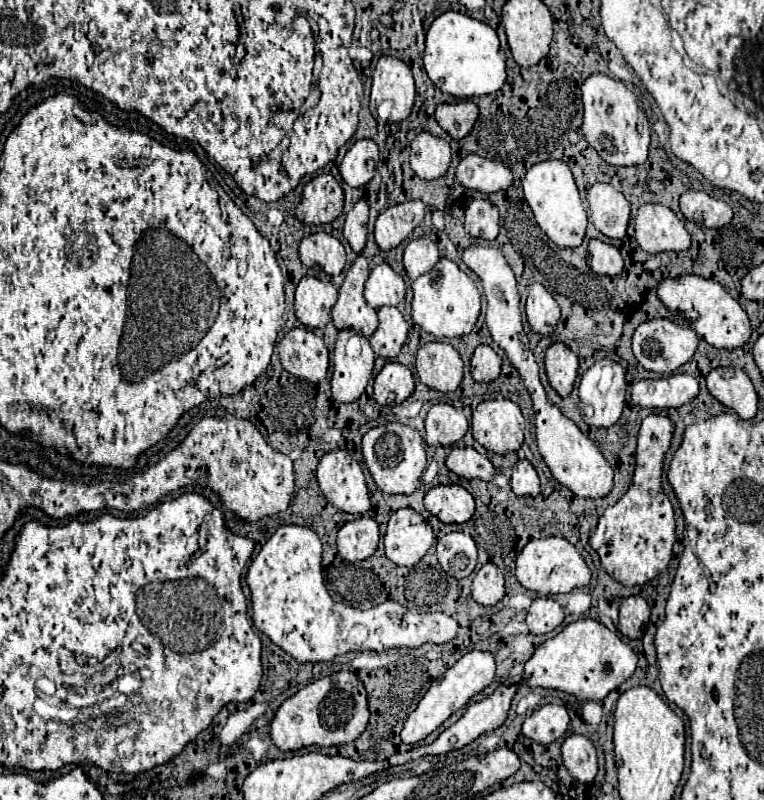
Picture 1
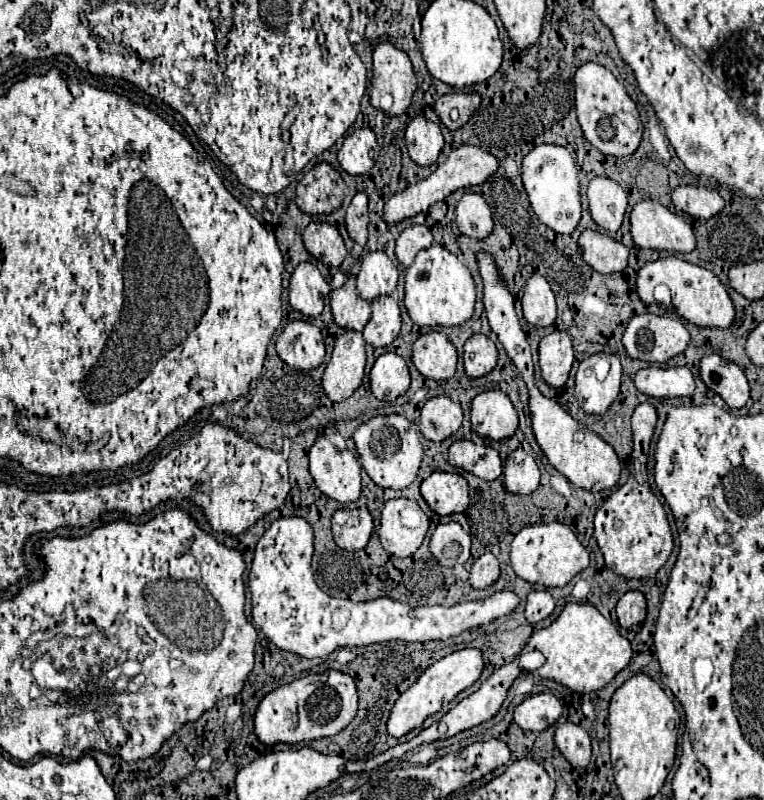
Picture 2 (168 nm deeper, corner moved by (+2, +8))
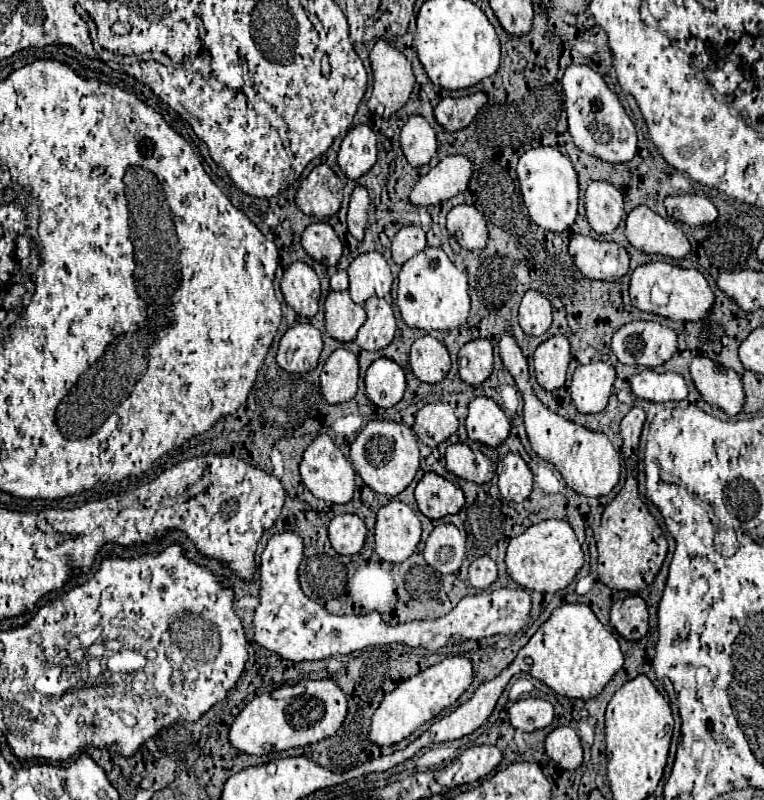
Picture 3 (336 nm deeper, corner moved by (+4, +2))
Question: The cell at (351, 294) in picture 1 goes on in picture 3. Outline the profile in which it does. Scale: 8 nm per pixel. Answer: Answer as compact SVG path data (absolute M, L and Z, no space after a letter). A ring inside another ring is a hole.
M330 292L324 302L326 332L340 342L352 342L366 320L362 306L354 304L348 292Z

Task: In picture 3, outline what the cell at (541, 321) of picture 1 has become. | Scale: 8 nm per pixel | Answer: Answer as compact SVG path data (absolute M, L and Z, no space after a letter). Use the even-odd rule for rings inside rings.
M528 290L520 302L520 326L526 336L540 336L552 324L550 302L538 292Z

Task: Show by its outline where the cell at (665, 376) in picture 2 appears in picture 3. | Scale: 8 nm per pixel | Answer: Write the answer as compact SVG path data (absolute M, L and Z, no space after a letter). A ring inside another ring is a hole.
M644 370L630 380L630 388L636 398L650 402L668 402L668 400L684 400L688 396L686 382L680 374L662 372L656 374L652 370Z

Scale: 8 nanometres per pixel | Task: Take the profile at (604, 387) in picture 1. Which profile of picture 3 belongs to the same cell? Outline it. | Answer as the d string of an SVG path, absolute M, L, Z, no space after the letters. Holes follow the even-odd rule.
M590 362L586 366L578 366L570 386L572 402L584 414L602 412L608 404L614 380L616 380L616 370L612 364Z

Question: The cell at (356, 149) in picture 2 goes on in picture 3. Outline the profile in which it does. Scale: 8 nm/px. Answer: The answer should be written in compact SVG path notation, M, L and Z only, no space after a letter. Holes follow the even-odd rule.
M366 124L354 126L342 140L338 164L342 172L356 180L366 174L376 162L376 136Z

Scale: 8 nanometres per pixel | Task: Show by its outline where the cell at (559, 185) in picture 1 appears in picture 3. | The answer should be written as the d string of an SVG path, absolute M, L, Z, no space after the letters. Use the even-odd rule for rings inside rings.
M532 148L520 156L516 172L530 218L544 230L566 232L574 224L578 214L578 178L570 158L556 148Z

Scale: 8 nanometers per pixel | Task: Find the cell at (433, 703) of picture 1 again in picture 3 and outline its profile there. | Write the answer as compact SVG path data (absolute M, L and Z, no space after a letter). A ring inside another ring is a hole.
M452 656L404 680L402 684L398 684L396 690L384 696L382 704L372 714L372 724L370 724L370 734L368 734L370 742L378 746L398 744L400 740L410 736L418 726L432 720L444 708L454 704L464 694L464 690L472 684L472 676L474 676L472 662L464 656Z

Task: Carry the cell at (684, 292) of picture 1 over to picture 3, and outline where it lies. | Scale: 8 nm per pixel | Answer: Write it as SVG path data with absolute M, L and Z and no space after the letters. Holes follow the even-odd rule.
M648 262L648 264L638 266L630 278L630 298L632 298L632 304L644 312L660 314L660 316L666 316L670 320L680 320L680 322L704 318L712 310L712 304L714 304L714 294L706 278L698 270L686 270L668 262ZM654 284L662 288L664 292L668 292L670 302L666 306L650 304L650 290Z

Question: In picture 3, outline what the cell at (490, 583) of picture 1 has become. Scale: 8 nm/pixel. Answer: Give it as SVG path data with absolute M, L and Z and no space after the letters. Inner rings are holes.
M490 556L476 558L468 568L468 582L474 588L486 588L496 580L496 564Z

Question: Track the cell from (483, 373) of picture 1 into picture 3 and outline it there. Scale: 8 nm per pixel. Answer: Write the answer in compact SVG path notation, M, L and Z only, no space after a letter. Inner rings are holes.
M478 338L464 344L458 352L458 370L460 378L466 384L478 386L482 384L492 372L492 342Z

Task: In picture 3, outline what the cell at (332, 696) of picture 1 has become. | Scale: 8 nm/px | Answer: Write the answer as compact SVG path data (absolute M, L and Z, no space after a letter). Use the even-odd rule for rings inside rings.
M332 680L306 682L306 692L300 696L274 700L270 694L260 694L244 706L244 710L230 724L228 742L246 754L266 756L296 746L308 746L332 736L344 722L348 712L344 692Z

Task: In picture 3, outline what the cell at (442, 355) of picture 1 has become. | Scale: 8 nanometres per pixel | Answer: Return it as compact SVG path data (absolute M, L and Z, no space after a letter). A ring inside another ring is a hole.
M422 336L412 344L410 368L422 382L440 382L450 370L450 356L442 342L432 336Z

